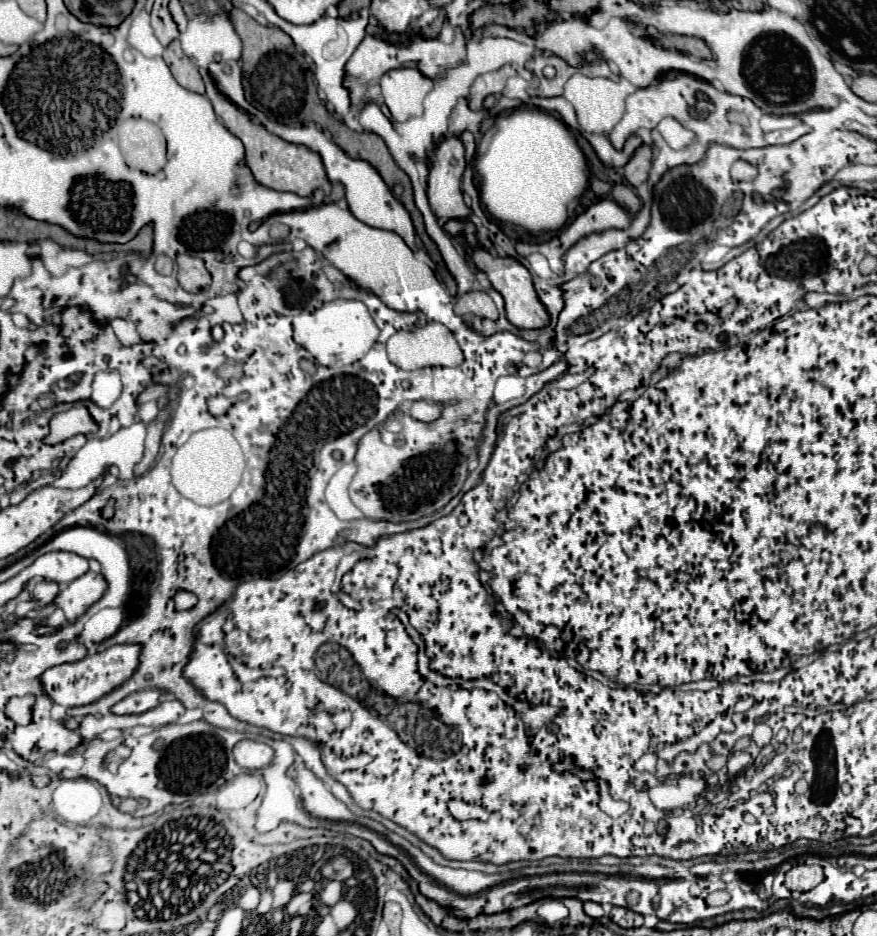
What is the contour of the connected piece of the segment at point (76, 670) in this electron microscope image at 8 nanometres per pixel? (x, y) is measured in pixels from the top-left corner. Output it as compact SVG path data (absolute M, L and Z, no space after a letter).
M117 644L103 652L93 652L79 662L53 666L41 674L43 690L55 704L61 704L65 708L91 704L132 676L139 665L140 651L141 646L138 644Z

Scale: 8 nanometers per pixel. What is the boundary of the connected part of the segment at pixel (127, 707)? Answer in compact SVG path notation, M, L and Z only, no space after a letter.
M127 696L119 704L115 704L111 708L111 712L115 712L115 714L131 714L131 712L137 712L137 698L135 696Z

